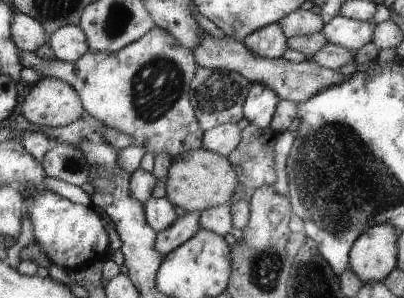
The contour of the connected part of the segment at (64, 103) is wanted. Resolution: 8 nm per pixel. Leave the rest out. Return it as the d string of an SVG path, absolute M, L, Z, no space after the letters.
M41 77L24 98L22 115L37 127L62 128L84 114L80 94L67 81Z

